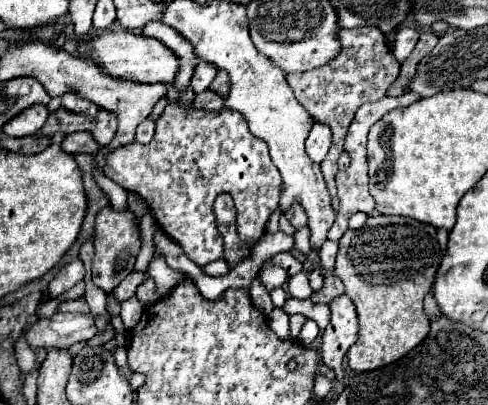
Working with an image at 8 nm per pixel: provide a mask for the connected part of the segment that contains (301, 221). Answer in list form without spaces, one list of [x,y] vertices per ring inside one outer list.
[[[295,206],[295,210],[289,210],[287,218],[289,218],[289,222],[293,224],[295,230],[301,230],[301,228],[307,226],[307,216],[303,214],[303,210],[299,210],[299,206]]]

